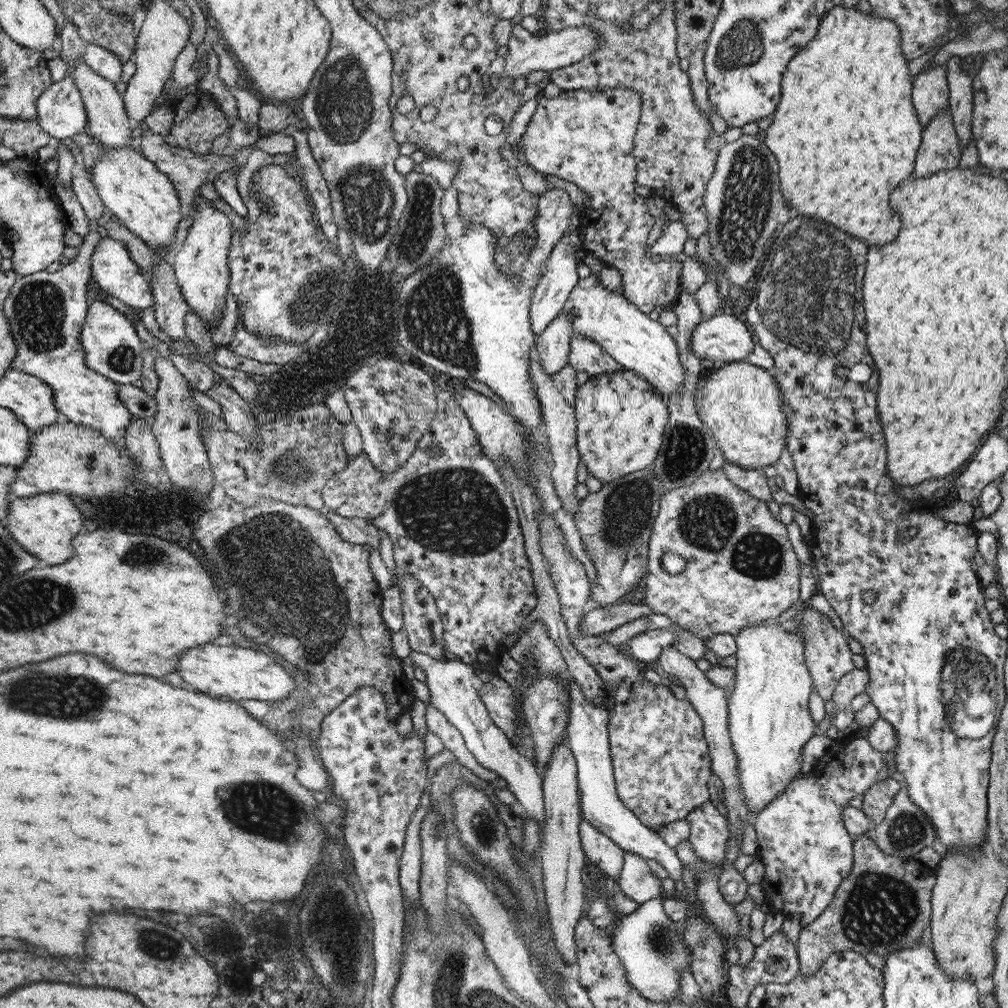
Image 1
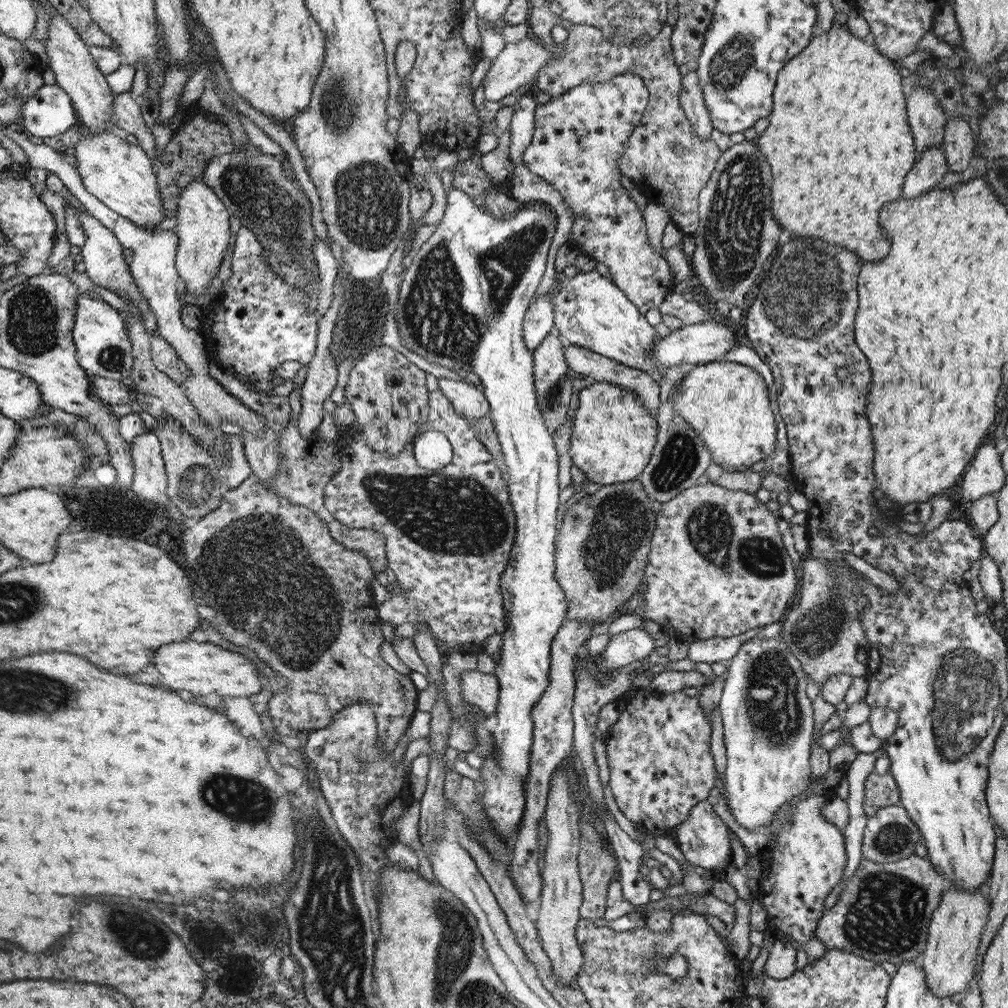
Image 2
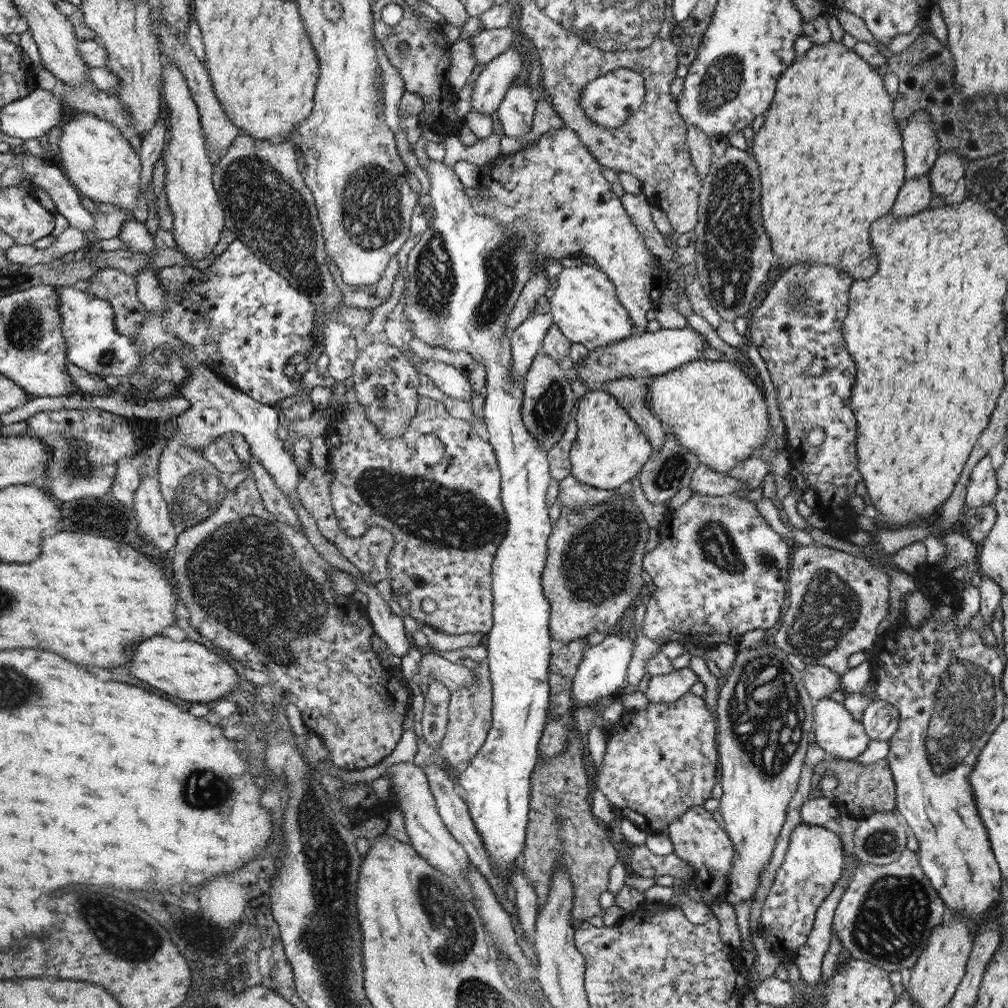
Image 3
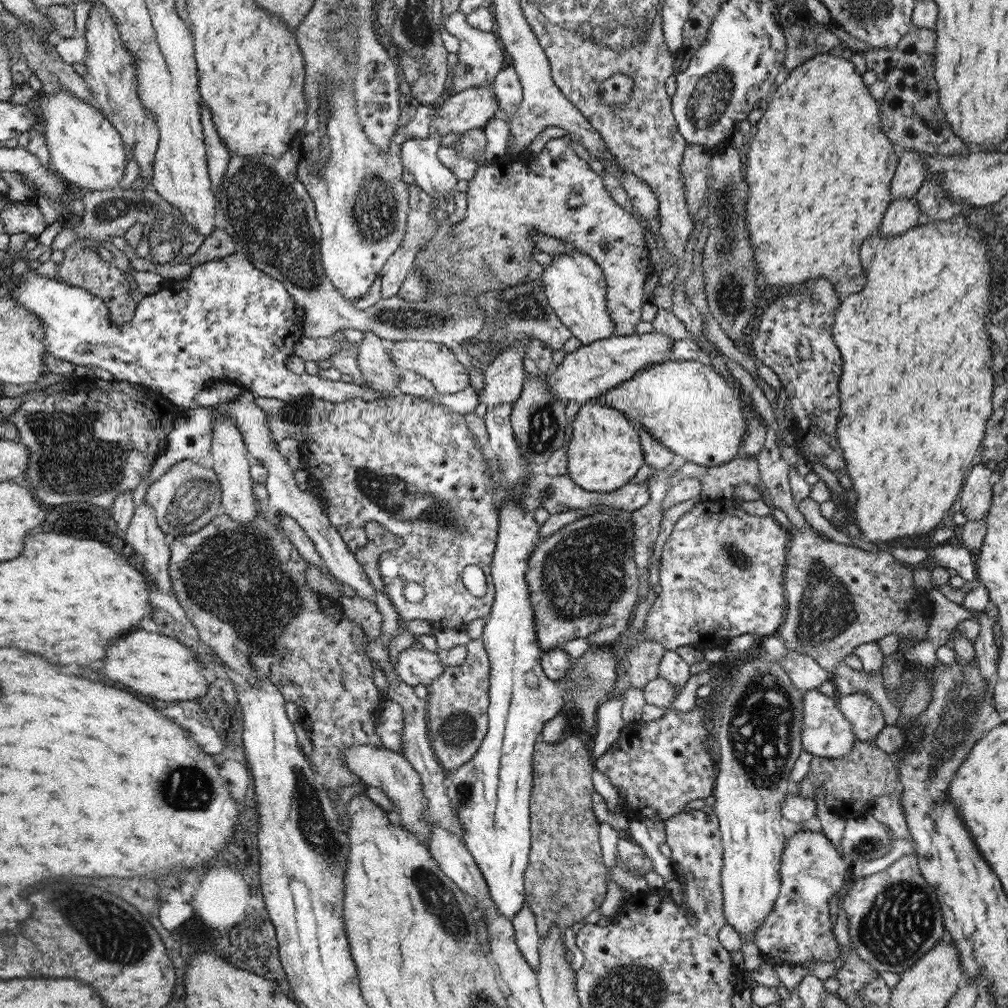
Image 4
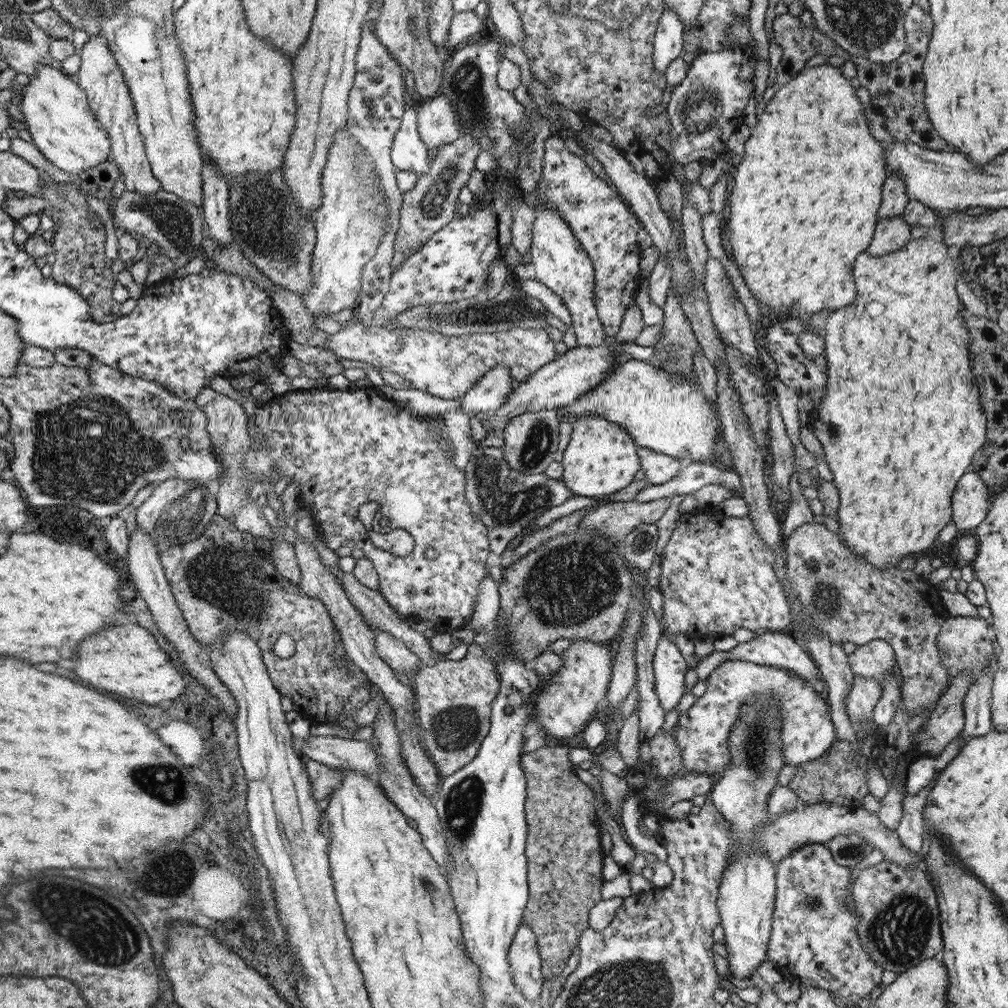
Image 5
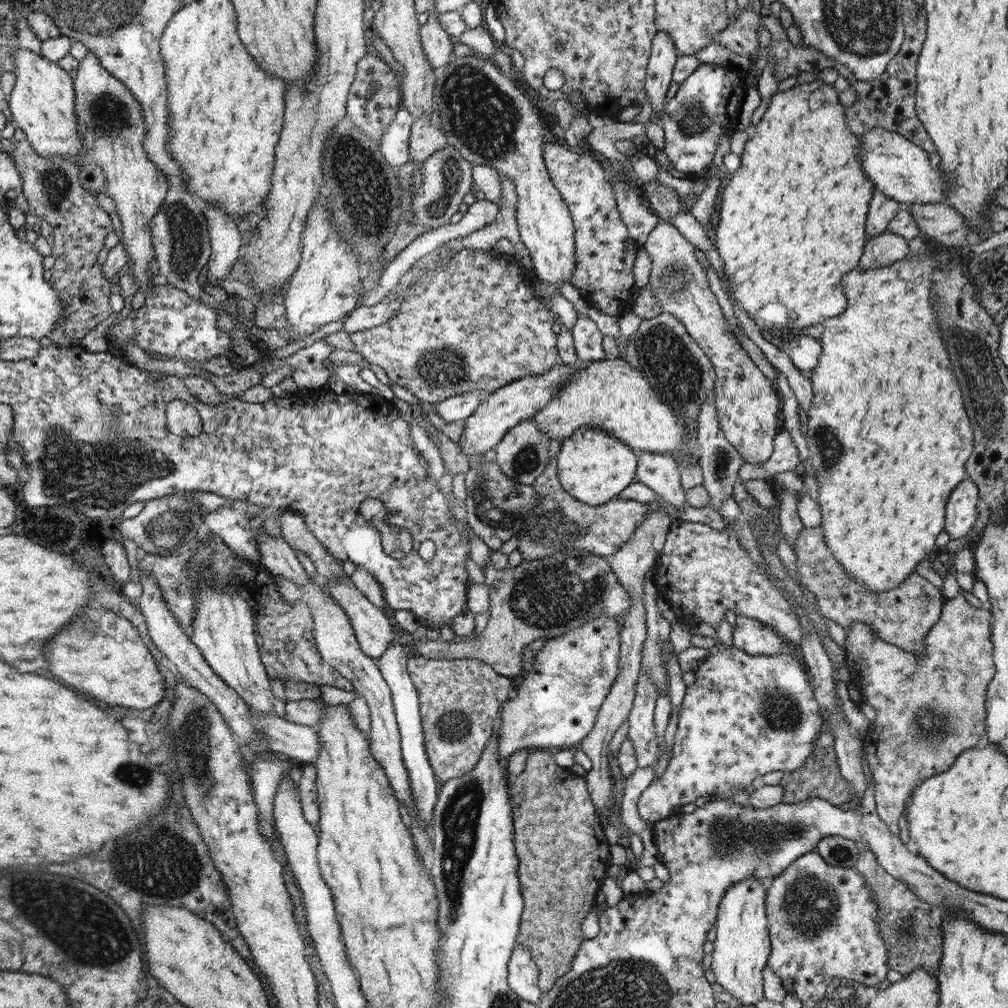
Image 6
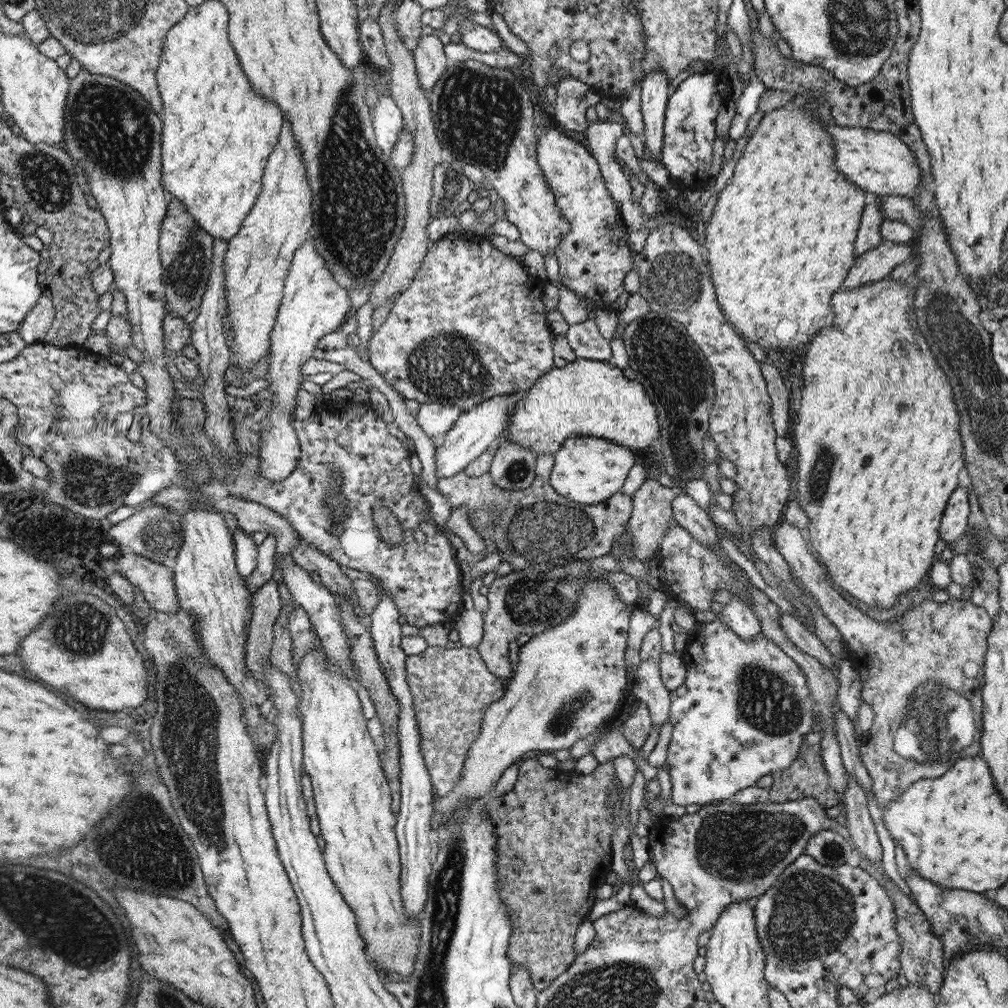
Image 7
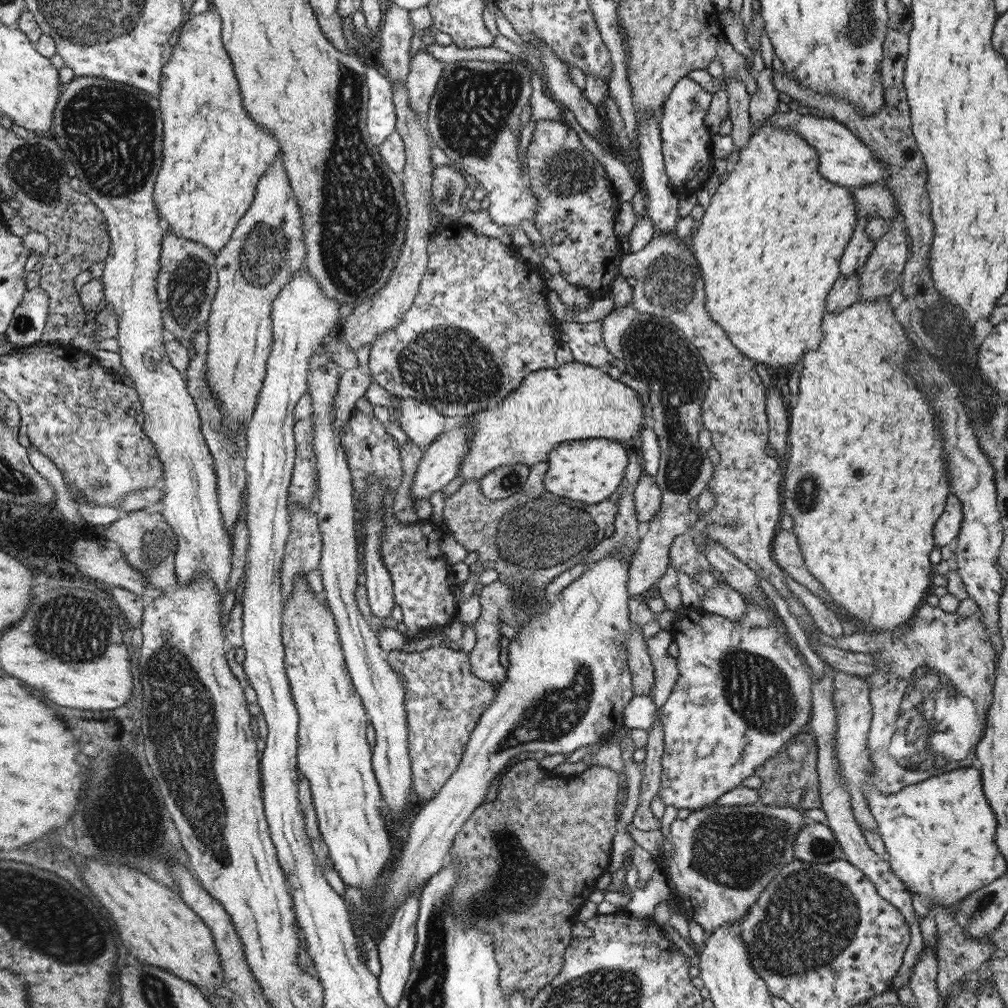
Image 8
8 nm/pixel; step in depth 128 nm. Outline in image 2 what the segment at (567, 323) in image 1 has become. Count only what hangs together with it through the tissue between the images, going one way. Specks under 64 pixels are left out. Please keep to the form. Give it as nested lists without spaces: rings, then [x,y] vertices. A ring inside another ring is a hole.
[[[554,330],[548,333],[536,350],[533,350],[537,403],[550,434],[556,432],[566,422],[566,412],[570,409],[570,396],[574,390],[572,380],[569,378],[570,368],[565,359],[565,347],[565,341]]]

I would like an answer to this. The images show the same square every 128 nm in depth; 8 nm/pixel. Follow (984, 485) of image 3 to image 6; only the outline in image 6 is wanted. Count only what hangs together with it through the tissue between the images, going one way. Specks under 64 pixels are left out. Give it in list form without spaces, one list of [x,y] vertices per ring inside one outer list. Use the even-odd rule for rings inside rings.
[[[962,479],[960,484],[957,484],[952,494],[950,494],[945,509],[945,530],[952,538],[954,544],[960,544],[963,541],[963,537],[974,528],[979,513],[976,509],[978,500],[978,485],[972,479]]]

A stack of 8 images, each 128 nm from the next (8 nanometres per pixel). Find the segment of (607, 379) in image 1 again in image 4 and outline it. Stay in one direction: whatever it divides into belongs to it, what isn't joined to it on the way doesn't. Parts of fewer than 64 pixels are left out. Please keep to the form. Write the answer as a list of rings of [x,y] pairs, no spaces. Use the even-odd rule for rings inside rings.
[[[602,396],[581,405],[570,426],[569,437],[567,474],[586,492],[615,492],[629,483],[644,465],[637,428],[621,410],[605,405]]]

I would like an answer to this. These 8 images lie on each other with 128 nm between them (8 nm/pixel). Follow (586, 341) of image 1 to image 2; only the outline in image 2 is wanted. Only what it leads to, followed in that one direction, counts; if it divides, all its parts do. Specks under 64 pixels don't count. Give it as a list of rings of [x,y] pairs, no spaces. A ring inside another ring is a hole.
[[[566,345],[565,359],[575,373],[588,377],[590,382],[609,382],[631,390],[656,418],[659,409],[661,386],[649,373],[578,345]]]

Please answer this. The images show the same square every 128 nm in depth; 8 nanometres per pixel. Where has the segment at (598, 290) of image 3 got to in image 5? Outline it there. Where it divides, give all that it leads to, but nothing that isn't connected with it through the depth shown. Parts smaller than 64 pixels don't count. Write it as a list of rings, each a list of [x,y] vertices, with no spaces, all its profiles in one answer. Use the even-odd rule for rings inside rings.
[[[549,206],[534,207],[535,219],[532,226],[532,261],[529,264],[518,264],[509,268],[509,278],[515,286],[521,288],[524,281],[538,280],[555,292],[568,309],[571,324],[577,338],[578,347],[602,345],[606,338],[603,324],[595,307],[595,268],[590,255],[574,237],[572,229],[557,210]]]

